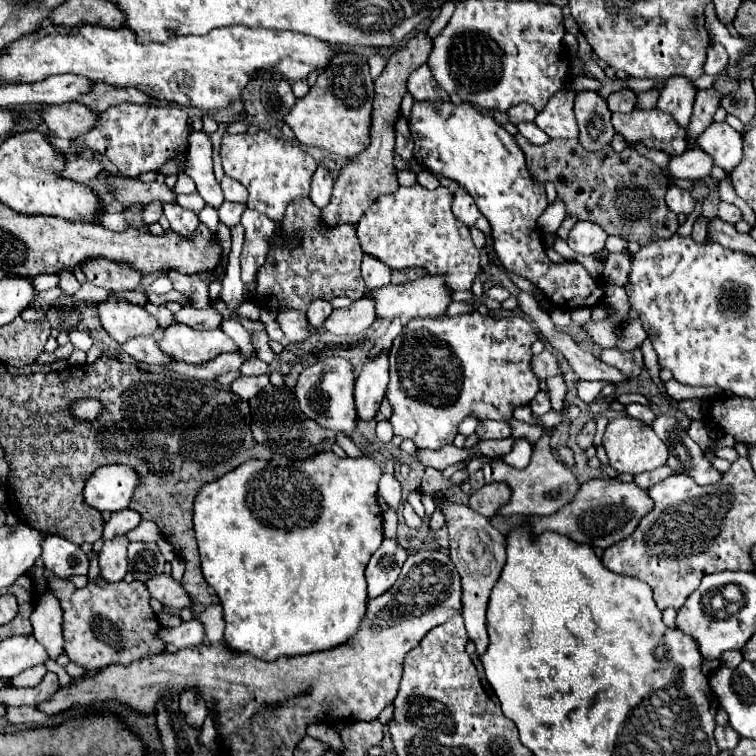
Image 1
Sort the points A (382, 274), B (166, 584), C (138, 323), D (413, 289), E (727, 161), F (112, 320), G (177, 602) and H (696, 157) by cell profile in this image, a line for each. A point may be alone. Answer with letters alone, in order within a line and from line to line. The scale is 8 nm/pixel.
A
B G
C F
D
E
H

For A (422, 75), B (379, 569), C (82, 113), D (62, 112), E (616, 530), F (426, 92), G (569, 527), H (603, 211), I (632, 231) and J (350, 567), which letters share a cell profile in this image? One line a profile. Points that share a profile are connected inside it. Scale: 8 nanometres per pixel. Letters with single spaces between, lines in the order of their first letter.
A F
B
C D
E G
H I
J

